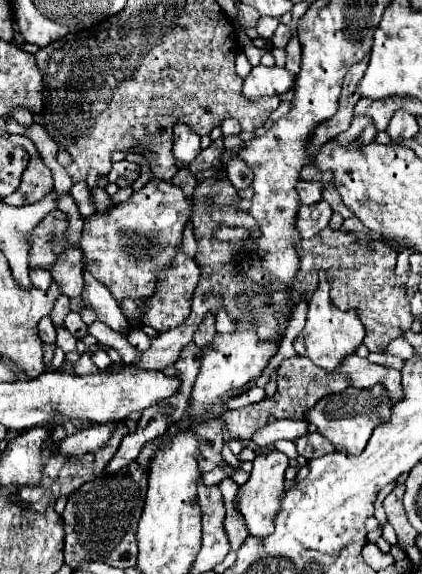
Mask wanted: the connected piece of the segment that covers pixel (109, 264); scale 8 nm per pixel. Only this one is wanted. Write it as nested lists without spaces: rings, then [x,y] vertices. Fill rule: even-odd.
[[[154,177],[124,203],[114,205],[106,213],[96,211],[84,219],[78,243],[84,271],[92,273],[96,281],[108,287],[120,307],[126,299],[132,299],[142,309],[156,293],[158,273],[164,271],[176,255],[176,249],[182,243],[182,229],[188,219],[190,205],[184,191],[172,181]]]

